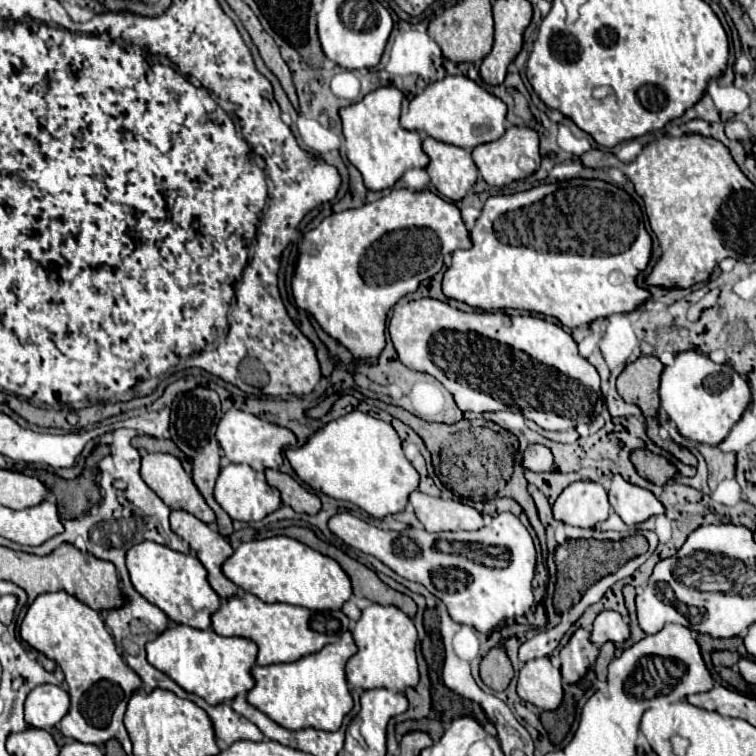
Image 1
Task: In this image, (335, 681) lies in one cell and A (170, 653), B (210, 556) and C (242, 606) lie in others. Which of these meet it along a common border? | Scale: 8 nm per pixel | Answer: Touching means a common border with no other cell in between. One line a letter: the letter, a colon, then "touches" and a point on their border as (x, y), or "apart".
A: touches (251, 678)
B: apart
C: touches (305, 654)

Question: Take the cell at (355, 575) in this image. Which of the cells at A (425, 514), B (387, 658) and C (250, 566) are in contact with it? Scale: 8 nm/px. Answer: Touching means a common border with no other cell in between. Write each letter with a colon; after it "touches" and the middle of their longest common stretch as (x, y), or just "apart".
A: apart
B: touches (394, 606)
C: touches (326, 556)

